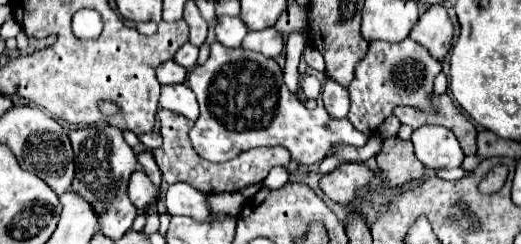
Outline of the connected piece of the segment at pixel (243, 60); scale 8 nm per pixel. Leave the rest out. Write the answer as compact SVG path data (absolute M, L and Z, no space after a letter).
M212 43L210 45L210 57L206 63L196 65L190 75L188 75L190 89L196 93L198 103L200 103L200 117L190 129L190 141L194 151L214 163L224 163L228 159L234 159L238 153L254 149L254 147L276 147L282 145L290 151L290 155L300 163L300 165L314 165L322 161L326 155L330 155L338 145L352 145L352 147L364 147L368 137L354 129L348 119L334 121L324 107L316 107L314 111L306 109L304 103L296 99L296 95L288 93L284 79L282 79L282 69L280 65L264 57L262 53L256 51L246 51L246 49L228 49L222 43Z

